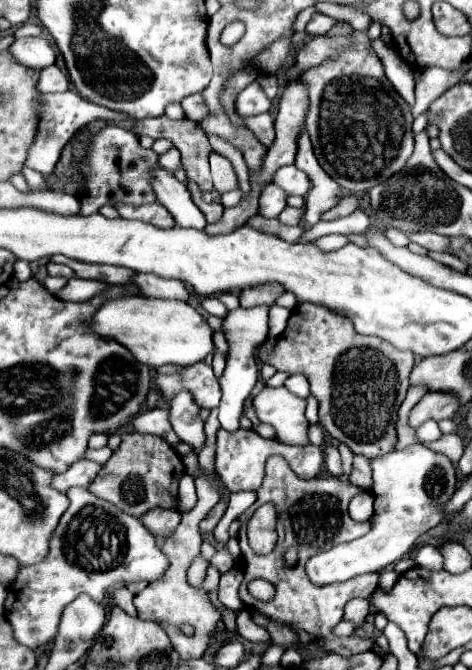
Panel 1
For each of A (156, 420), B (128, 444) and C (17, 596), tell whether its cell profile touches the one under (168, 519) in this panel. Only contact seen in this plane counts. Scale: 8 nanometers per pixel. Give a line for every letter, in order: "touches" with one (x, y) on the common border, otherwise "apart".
A: apart
B: touches (159, 507)
C: touches (149, 530)

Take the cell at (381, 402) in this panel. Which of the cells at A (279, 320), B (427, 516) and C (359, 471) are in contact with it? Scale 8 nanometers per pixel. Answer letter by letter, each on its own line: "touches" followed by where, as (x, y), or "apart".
A: touches (286, 324)
B: touches (382, 454)
C: touches (362, 455)

